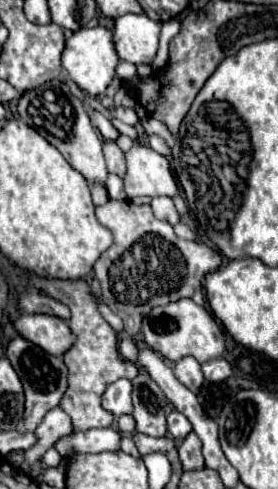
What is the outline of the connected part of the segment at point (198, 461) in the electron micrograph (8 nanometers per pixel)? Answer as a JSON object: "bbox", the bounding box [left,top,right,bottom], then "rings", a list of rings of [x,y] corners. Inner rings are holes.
{"bbox":[178,432,204,472],"rings":[[[190,432],[184,442],[178,448],[180,452],[180,460],[186,472],[190,470],[202,470],[204,468],[204,458],[202,458],[202,442],[198,440],[198,436],[194,432]]]}

